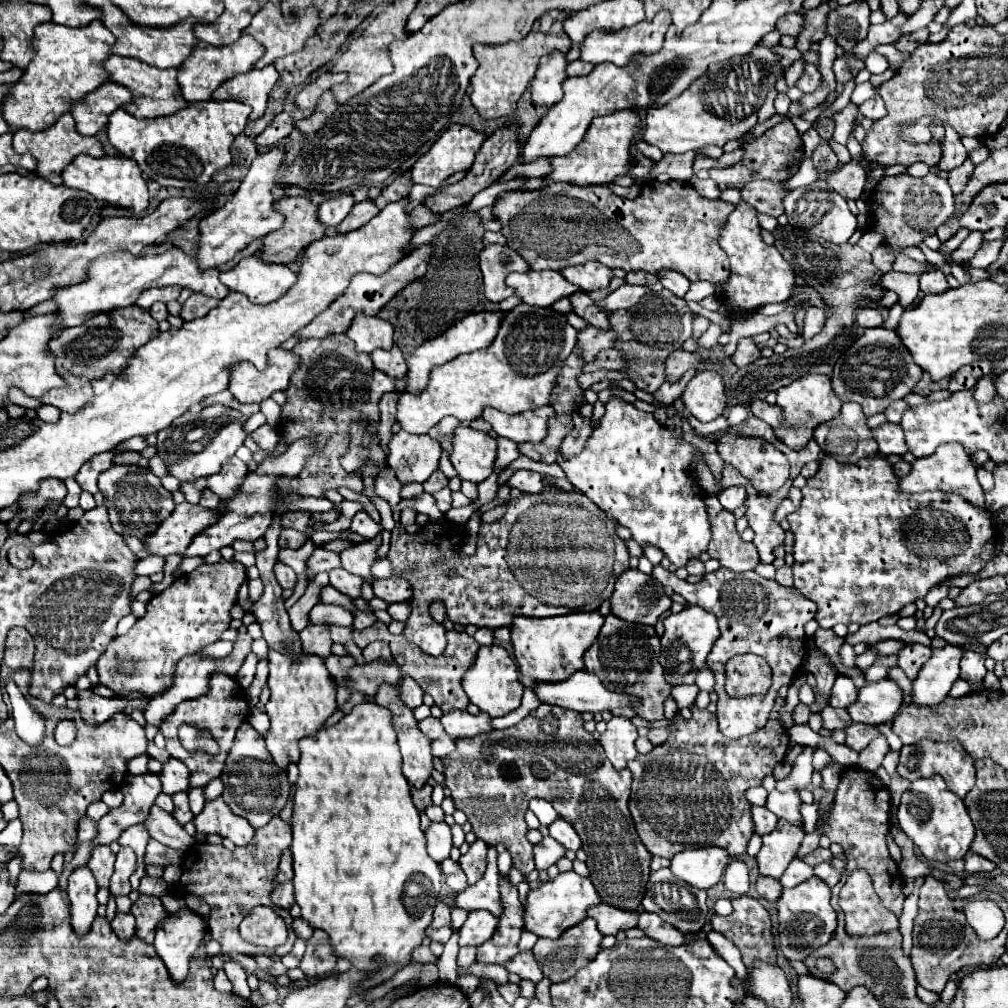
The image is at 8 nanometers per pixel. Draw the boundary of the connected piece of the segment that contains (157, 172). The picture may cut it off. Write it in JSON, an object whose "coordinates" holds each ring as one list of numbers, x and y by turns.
{"coordinates":[[235,100,187,104,171,116,149,120,139,120,119,108,109,118,107,138,119,154,137,162,145,180,155,180,165,188,197,188,205,186,217,170,231,164,231,142,245,130,249,112,247,104]]}

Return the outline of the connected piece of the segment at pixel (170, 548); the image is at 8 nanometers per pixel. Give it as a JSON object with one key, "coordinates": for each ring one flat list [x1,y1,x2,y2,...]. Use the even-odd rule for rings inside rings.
{"coordinates":[[187,502,175,506,173,514,159,524,159,528,145,538,147,550,155,556,169,556,169,554,183,554,187,542,195,538,207,522,215,522,219,518,219,510,205,510,201,506,191,506]]}

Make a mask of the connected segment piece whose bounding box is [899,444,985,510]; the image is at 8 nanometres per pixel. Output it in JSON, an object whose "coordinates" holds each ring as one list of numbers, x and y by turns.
{"coordinates":[[941,444,939,450,935,450,927,458,917,458,911,464,911,470,907,476,899,478,899,490,901,492,925,492,925,490,943,490,963,496,967,502,971,502,975,508,985,510,985,498,983,488,977,482,977,466,971,462,963,446,959,444]]}

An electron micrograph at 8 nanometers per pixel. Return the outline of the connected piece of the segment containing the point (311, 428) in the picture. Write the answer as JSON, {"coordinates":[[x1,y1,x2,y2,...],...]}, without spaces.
{"coordinates":[[345,334,299,340,293,354,299,356,299,368,291,374,289,388,285,390,287,402,281,406,279,432,283,432,285,446,291,446,303,436,311,438,315,442,315,454,303,470,293,480,285,480,283,486,287,492,317,498,323,496,325,490,337,490,341,486,361,492,363,478,349,478,339,458,343,456,343,450,347,450,349,422,361,418,361,408,367,402,369,380,375,366,367,354,359,354,355,350,355,344]]}

